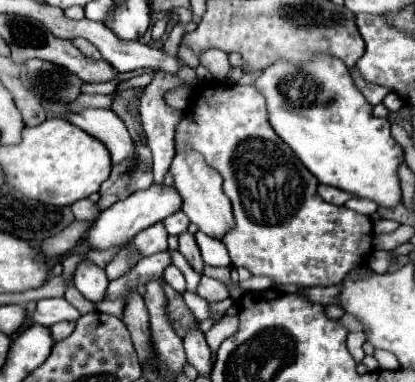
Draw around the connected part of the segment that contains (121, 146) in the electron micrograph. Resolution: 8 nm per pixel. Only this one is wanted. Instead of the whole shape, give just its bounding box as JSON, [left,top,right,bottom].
[64,108,134,164]

